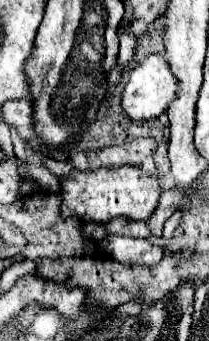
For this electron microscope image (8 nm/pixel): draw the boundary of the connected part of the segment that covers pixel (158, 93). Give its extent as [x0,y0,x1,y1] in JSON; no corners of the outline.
[122,54,178,120]

